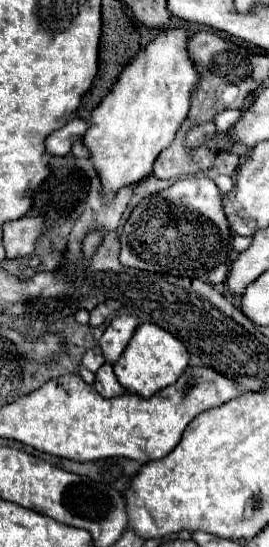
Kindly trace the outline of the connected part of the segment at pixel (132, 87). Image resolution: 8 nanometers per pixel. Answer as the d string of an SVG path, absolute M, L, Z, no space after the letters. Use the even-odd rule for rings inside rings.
M185 29L161 31L145 51L139 51L111 93L93 111L83 145L89 151L89 161L99 175L105 199L117 195L121 187L137 185L153 173L159 153L173 143L181 121L189 111L189 95L195 89L199 73L187 55Z

